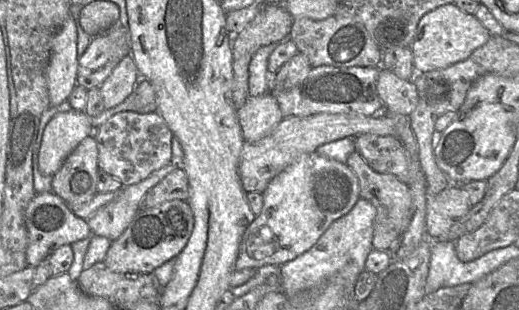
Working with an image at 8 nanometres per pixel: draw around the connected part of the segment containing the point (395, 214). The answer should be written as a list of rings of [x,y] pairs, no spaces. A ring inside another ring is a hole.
[[[357,151],[348,156],[346,164],[358,178],[360,197],[371,202],[376,209],[373,224],[373,249],[388,251],[410,223],[412,216],[411,191],[394,175],[374,171]]]

